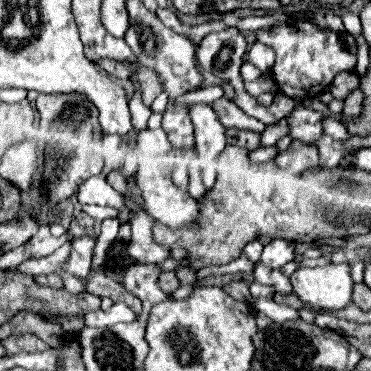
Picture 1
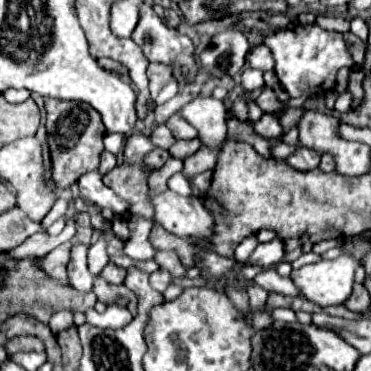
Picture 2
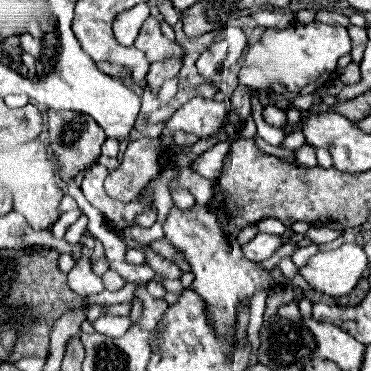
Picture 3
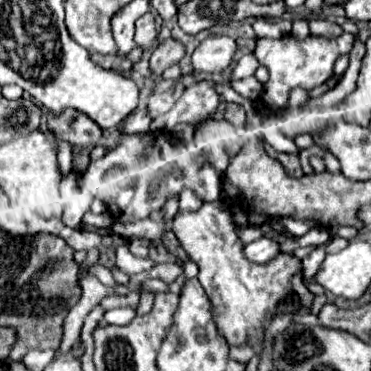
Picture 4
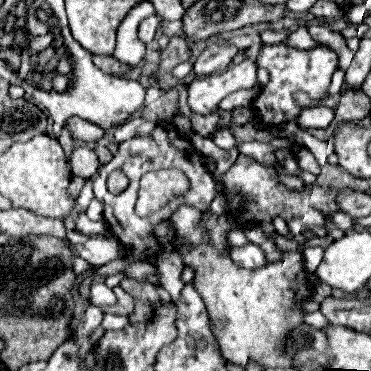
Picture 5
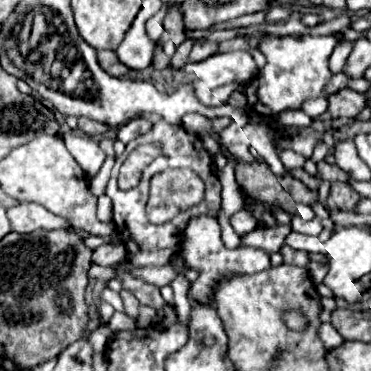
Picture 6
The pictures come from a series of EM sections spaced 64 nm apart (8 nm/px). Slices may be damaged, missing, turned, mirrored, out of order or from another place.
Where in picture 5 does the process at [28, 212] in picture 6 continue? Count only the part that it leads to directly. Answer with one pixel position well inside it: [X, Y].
[16, 222]

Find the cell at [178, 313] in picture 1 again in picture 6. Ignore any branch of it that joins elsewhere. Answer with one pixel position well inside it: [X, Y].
[201, 370]

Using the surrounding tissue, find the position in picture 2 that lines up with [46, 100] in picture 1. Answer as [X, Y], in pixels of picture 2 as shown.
[50, 101]

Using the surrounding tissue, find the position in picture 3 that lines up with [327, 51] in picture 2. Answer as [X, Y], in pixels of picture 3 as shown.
[327, 45]

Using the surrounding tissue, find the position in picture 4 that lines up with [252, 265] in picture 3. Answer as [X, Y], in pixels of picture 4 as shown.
[257, 270]

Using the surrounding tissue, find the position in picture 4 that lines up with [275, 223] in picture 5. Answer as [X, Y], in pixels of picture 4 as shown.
[282, 216]

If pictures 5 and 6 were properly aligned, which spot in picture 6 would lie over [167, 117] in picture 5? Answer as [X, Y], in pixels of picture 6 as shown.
[175, 118]

